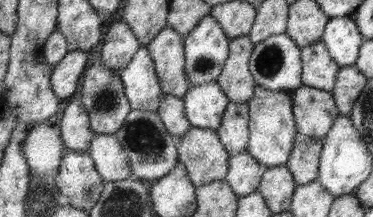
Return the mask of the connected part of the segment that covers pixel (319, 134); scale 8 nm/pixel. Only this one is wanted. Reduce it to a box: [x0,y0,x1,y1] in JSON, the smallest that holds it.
[290,85,339,141]

